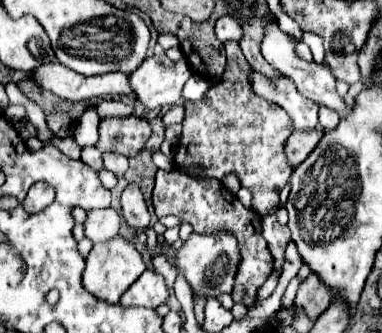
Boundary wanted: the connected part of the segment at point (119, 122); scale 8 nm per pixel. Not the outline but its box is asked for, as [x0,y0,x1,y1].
[81,115,151,171]

